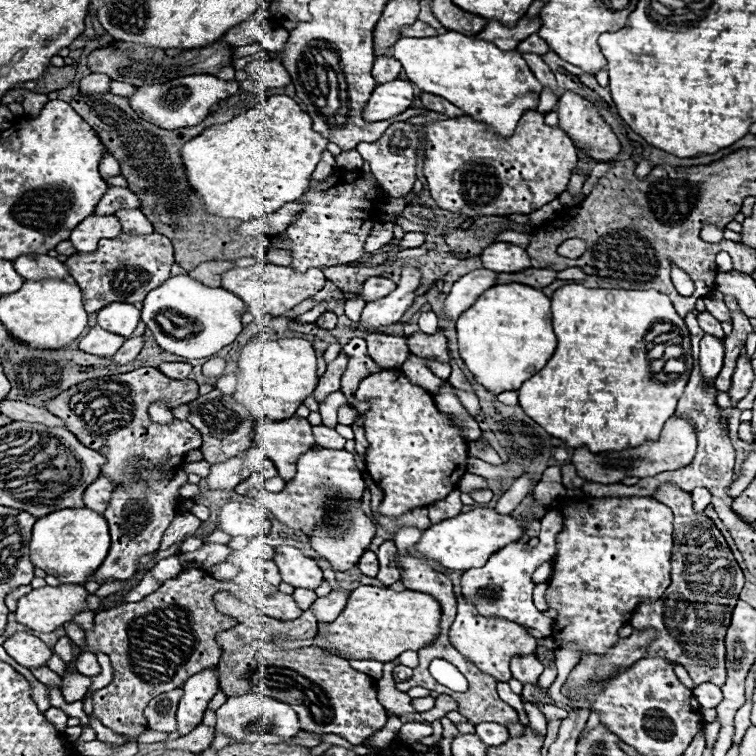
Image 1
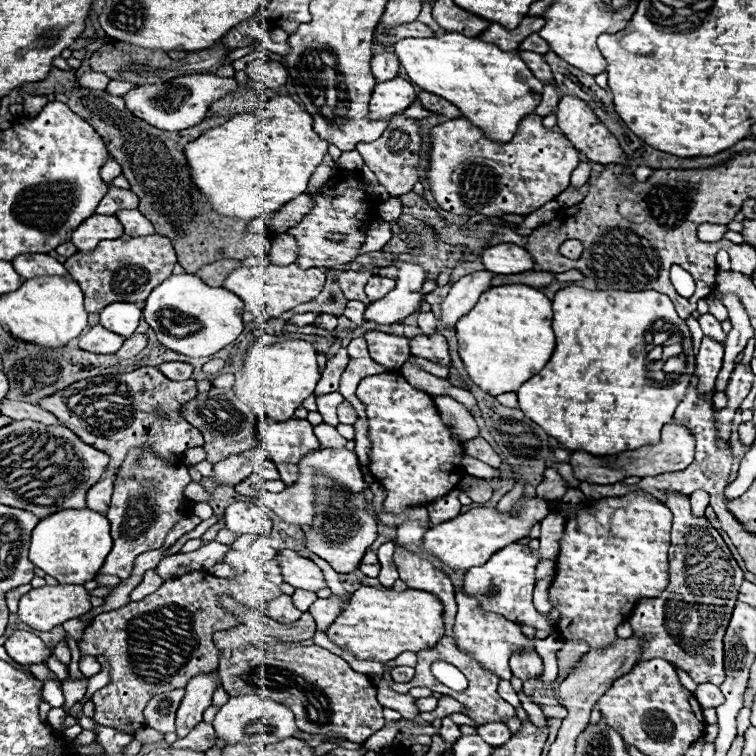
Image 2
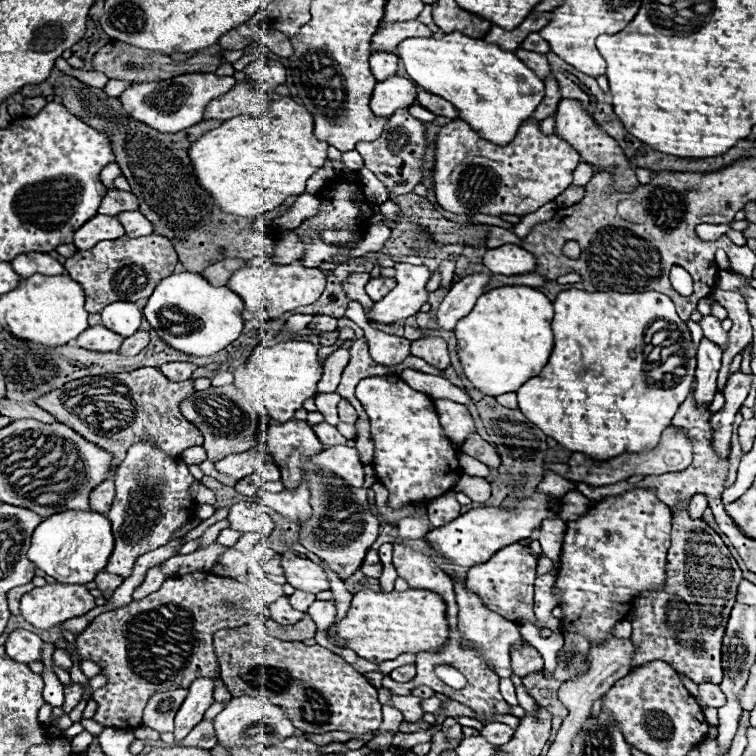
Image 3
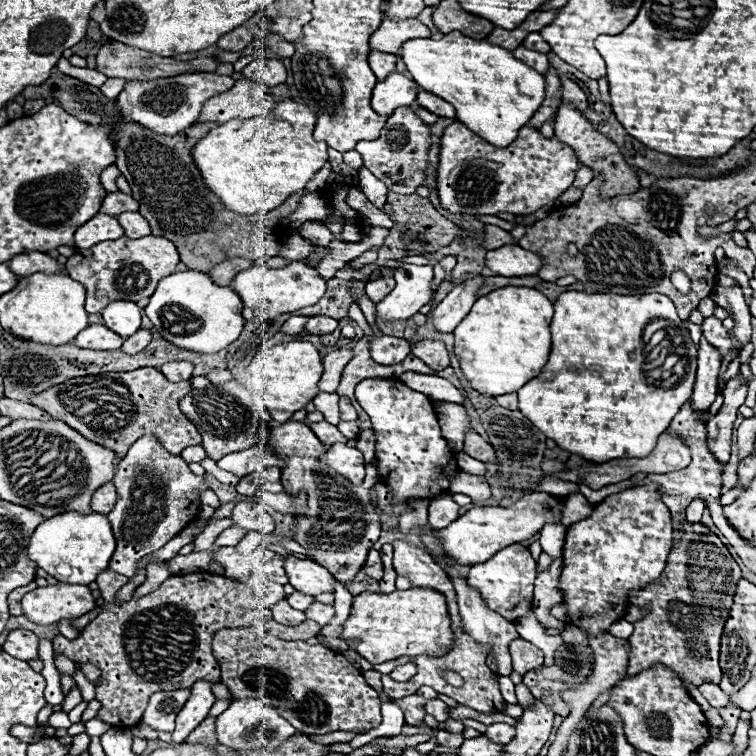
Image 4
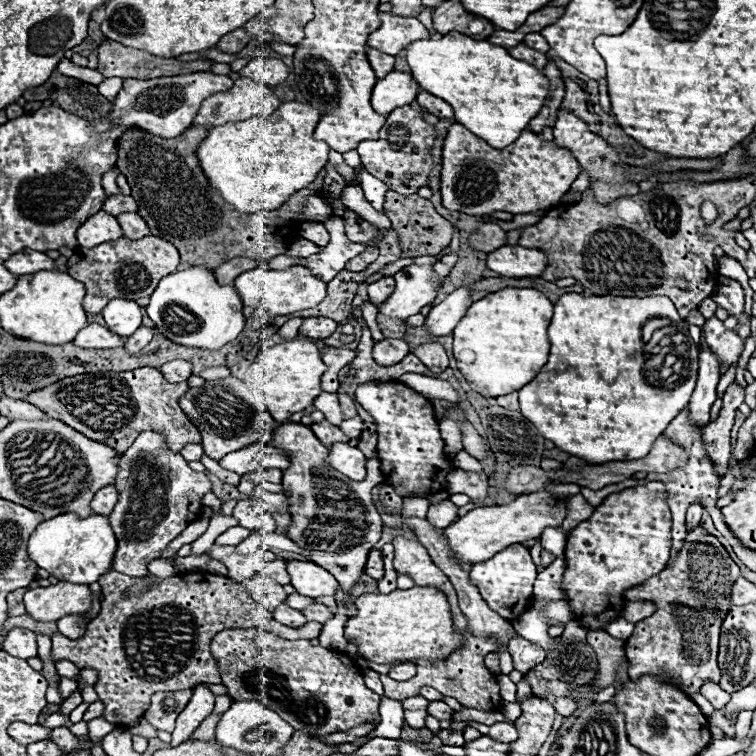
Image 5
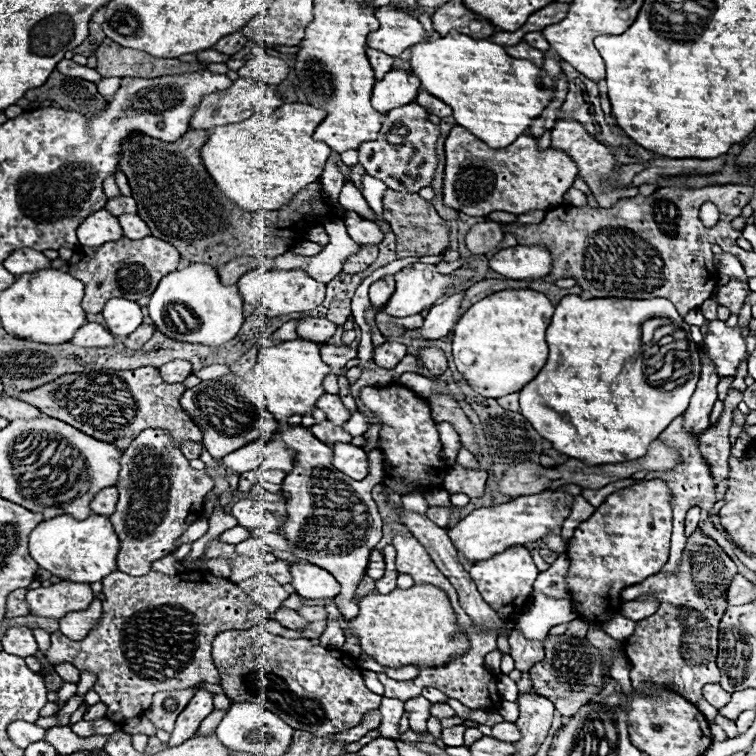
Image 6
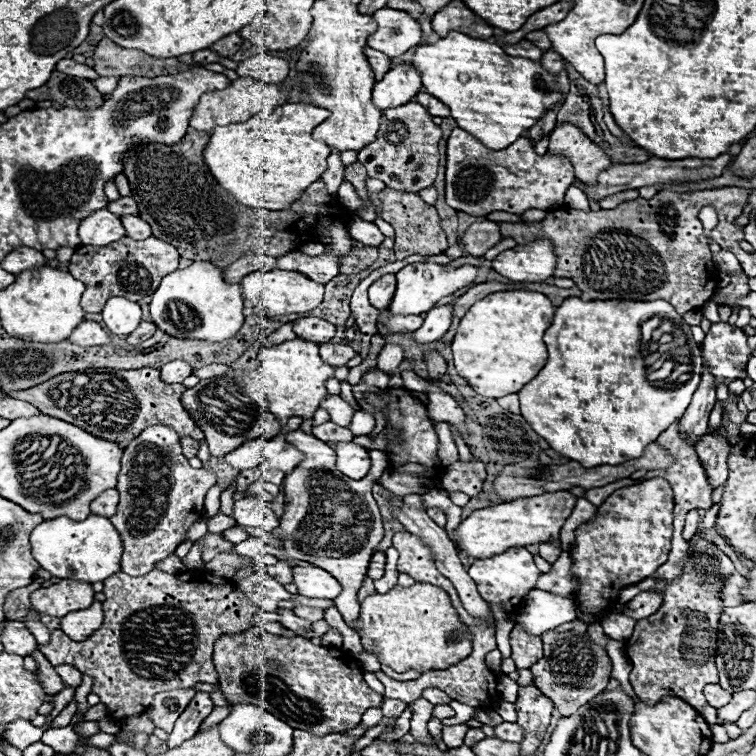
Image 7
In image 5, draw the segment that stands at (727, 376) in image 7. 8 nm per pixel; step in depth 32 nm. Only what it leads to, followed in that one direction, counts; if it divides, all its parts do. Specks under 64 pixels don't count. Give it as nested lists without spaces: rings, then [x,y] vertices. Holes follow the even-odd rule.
[[[708,318],[702,328],[704,328],[704,338],[706,338],[708,346],[718,356],[720,372],[724,374],[734,362],[738,362],[738,358],[744,350],[744,342],[738,340],[734,330],[724,328],[722,320],[718,320],[718,318]]]

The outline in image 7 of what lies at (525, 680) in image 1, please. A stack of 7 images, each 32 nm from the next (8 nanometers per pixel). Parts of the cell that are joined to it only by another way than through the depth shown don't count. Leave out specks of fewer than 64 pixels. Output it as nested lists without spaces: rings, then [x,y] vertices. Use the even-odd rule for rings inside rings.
[[[514,626],[514,630],[510,632],[510,644],[512,658],[518,670],[526,670],[542,658],[542,640],[536,636],[528,636],[520,626]]]

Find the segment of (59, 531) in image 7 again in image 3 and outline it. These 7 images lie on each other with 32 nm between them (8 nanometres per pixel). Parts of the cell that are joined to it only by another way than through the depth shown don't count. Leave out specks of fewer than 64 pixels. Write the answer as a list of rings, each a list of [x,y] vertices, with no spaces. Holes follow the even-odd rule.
[[[66,510],[48,516],[36,526],[28,558],[36,564],[36,568],[44,570],[48,576],[56,578],[62,584],[88,584],[98,572],[104,570],[112,548],[114,538],[110,530],[110,520],[104,514],[92,510]]]

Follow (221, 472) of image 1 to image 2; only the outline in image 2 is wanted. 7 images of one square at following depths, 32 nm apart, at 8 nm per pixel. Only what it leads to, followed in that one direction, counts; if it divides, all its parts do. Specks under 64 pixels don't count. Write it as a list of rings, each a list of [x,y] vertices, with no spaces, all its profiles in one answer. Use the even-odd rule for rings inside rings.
[[[238,454],[238,456],[228,456],[222,462],[216,462],[214,476],[210,478],[218,486],[236,486],[250,474],[252,474],[252,468],[246,468],[246,456]]]

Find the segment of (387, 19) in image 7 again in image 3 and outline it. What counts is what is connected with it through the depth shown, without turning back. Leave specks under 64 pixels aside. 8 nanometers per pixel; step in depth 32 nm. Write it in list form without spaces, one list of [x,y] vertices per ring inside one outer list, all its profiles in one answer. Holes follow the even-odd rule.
[[[418,20],[382,24],[380,30],[372,36],[372,48],[380,52],[396,52],[396,46],[400,44],[400,40],[406,40],[406,36],[432,36],[432,32]]]

